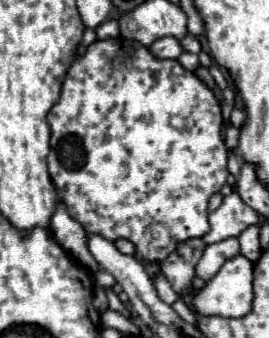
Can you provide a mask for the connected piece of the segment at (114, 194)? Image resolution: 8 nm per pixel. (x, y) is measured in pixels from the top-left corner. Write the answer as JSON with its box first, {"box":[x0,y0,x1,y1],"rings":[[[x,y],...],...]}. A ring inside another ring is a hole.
{"box":[48,36,228,262],"rings":[[[122,36],[118,38],[106,38],[106,40],[96,40],[92,42],[84,54],[76,54],[66,78],[62,82],[62,92],[60,100],[52,110],[48,112],[48,124],[50,124],[50,154],[48,154],[48,168],[50,168],[50,178],[56,186],[58,200],[66,204],[70,216],[82,224],[86,232],[96,232],[104,236],[106,240],[118,240],[126,238],[134,244],[136,248],[136,258],[140,262],[162,262],[170,252],[176,250],[176,246],[184,240],[190,238],[202,238],[208,230],[208,200],[220,192],[220,188],[226,184],[228,168],[226,168],[226,158],[228,158],[228,148],[224,138],[220,136],[224,118],[222,118],[222,104],[214,96],[214,92],[190,70],[186,70],[178,60],[160,60],[152,56],[152,52],[144,44],[136,44],[136,40],[124,40]]]}

